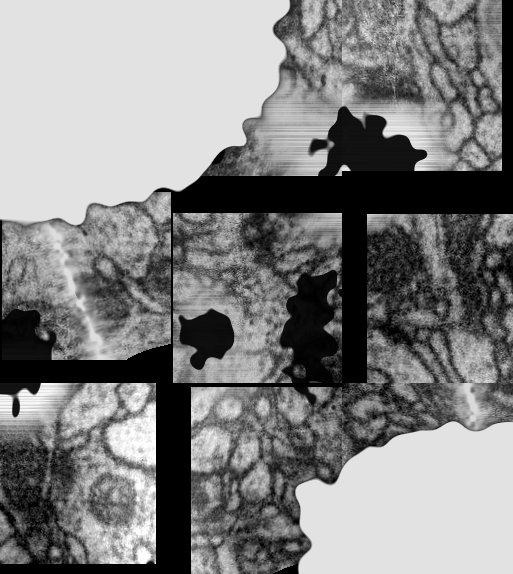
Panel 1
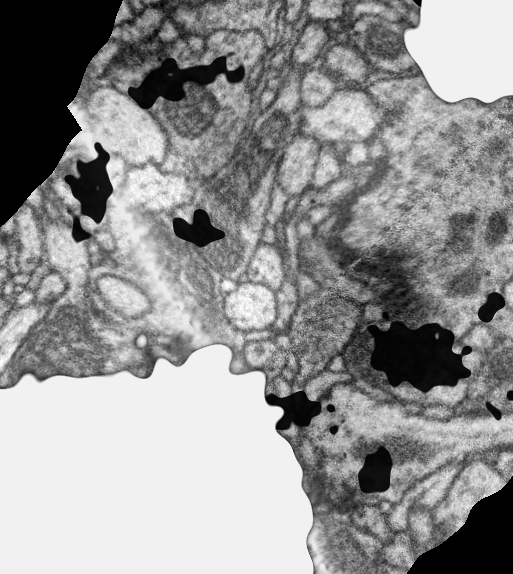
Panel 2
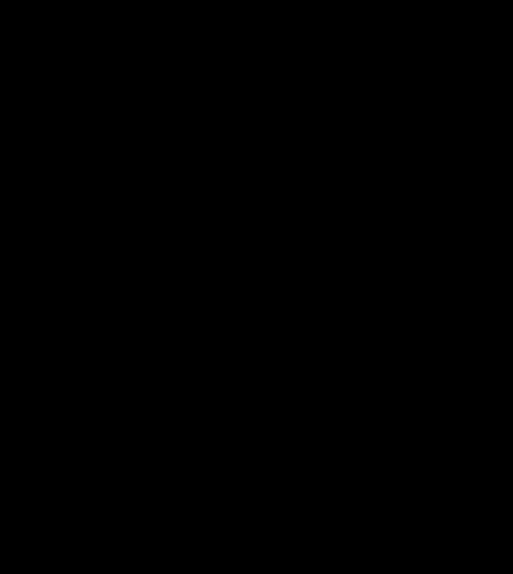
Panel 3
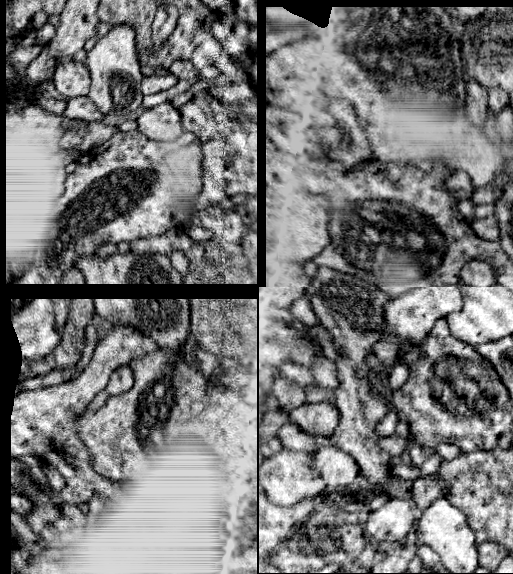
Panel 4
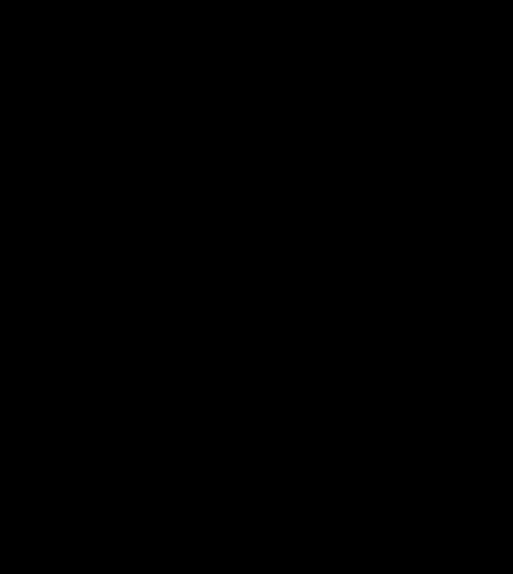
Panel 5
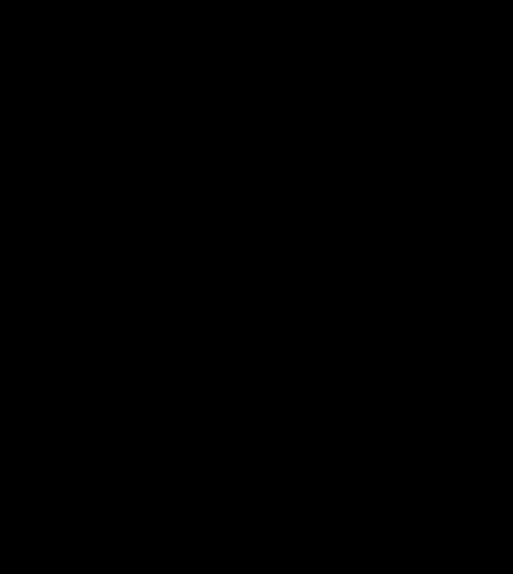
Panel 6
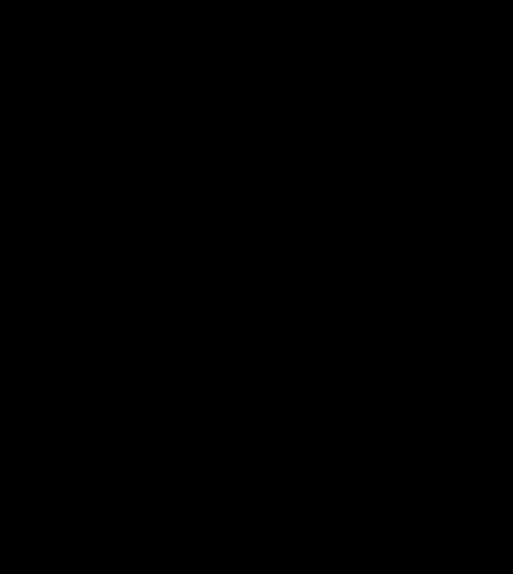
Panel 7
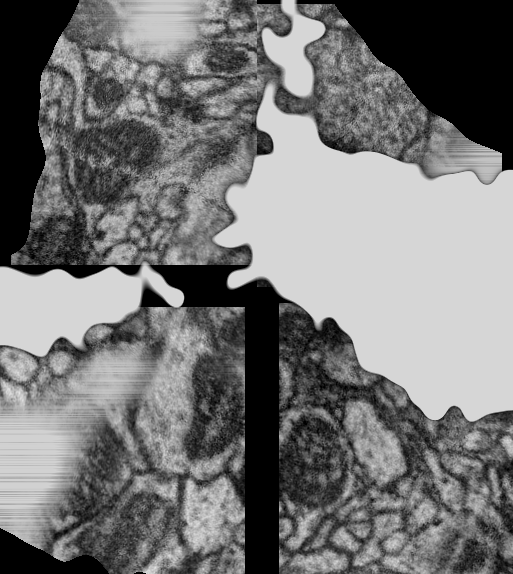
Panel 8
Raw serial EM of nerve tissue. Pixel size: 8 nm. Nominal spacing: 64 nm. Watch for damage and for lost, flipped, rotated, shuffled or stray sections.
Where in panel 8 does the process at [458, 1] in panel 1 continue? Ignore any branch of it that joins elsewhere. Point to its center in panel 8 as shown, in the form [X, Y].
[377, 448]

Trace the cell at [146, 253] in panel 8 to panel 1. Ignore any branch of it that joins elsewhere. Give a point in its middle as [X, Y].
[494, 132]

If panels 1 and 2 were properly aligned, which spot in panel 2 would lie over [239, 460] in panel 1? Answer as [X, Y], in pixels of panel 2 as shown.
[326, 29]

